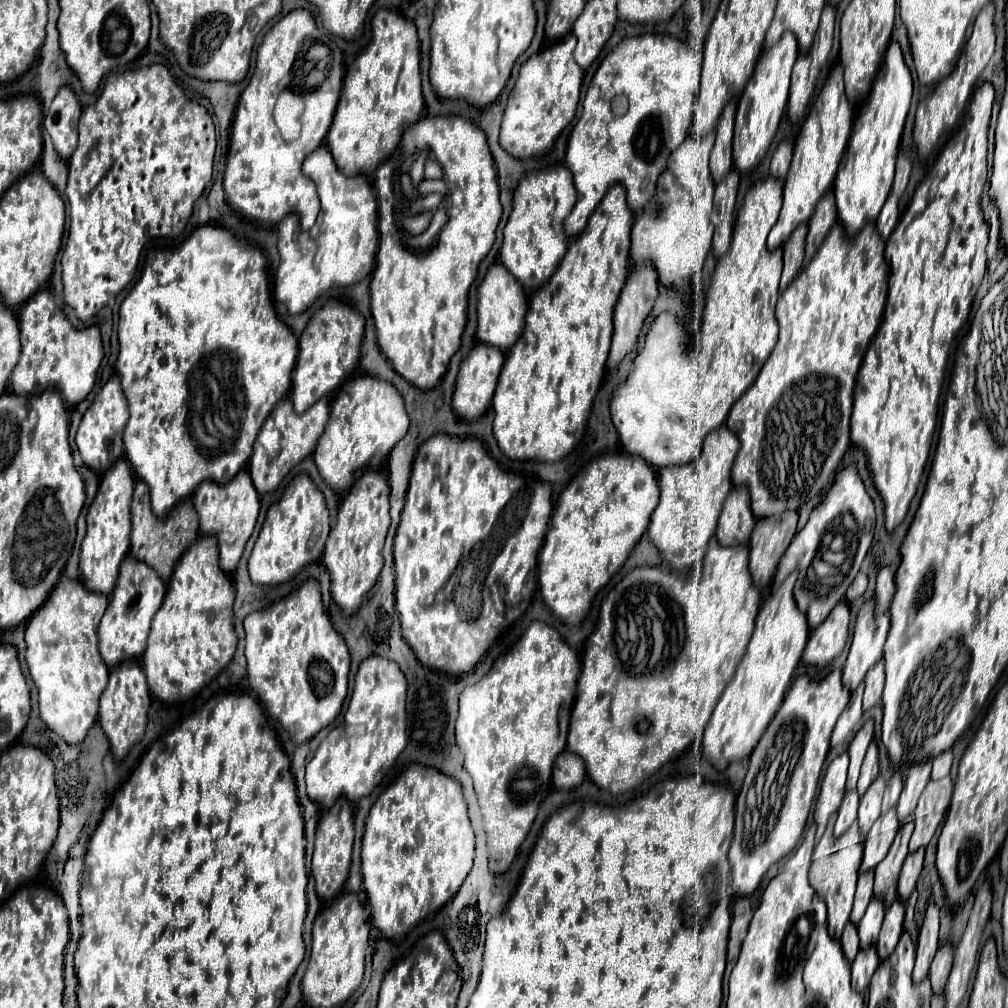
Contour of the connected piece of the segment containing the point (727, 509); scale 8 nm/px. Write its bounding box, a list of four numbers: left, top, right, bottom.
[716,486,756,546]

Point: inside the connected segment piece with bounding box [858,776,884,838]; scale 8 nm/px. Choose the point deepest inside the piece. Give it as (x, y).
(869, 810)

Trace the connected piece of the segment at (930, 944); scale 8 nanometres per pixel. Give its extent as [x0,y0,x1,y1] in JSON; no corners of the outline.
[914,898,940,982]

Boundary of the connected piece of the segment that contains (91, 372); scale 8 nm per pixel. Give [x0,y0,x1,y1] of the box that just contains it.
[10,288,104,406]

